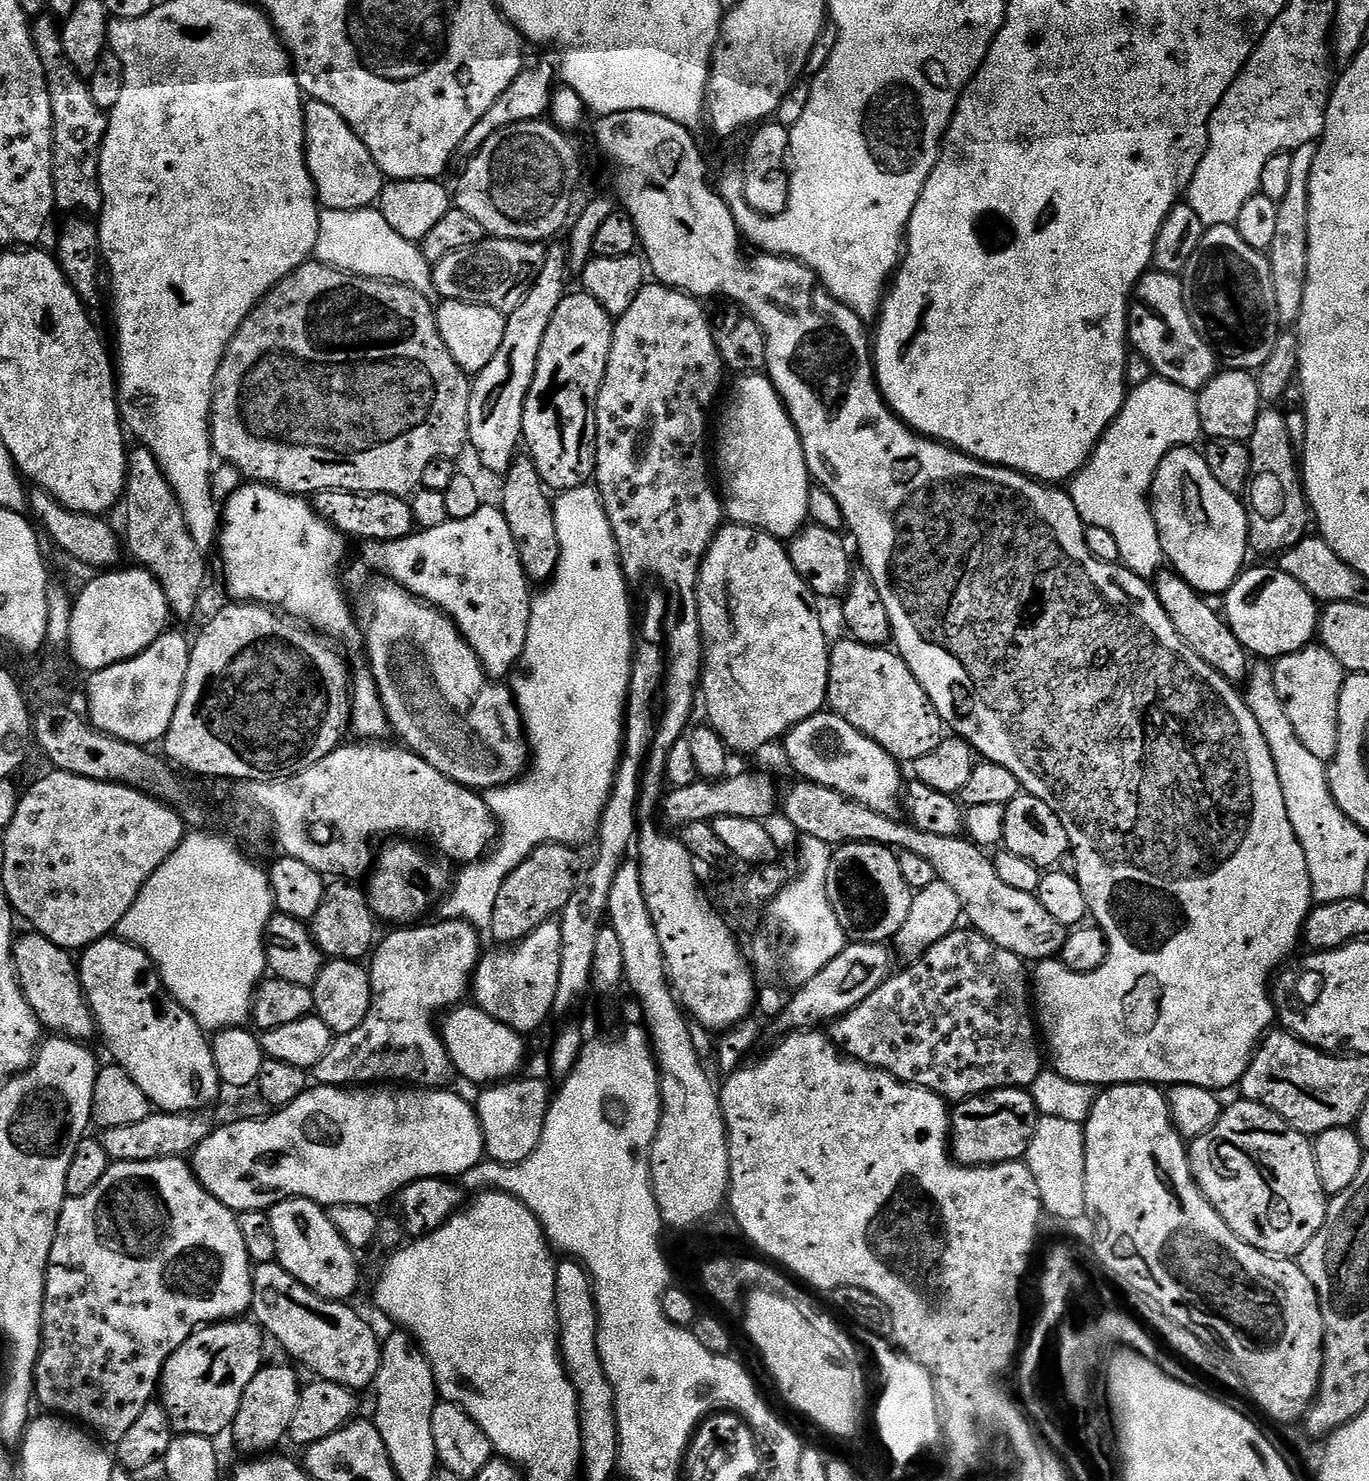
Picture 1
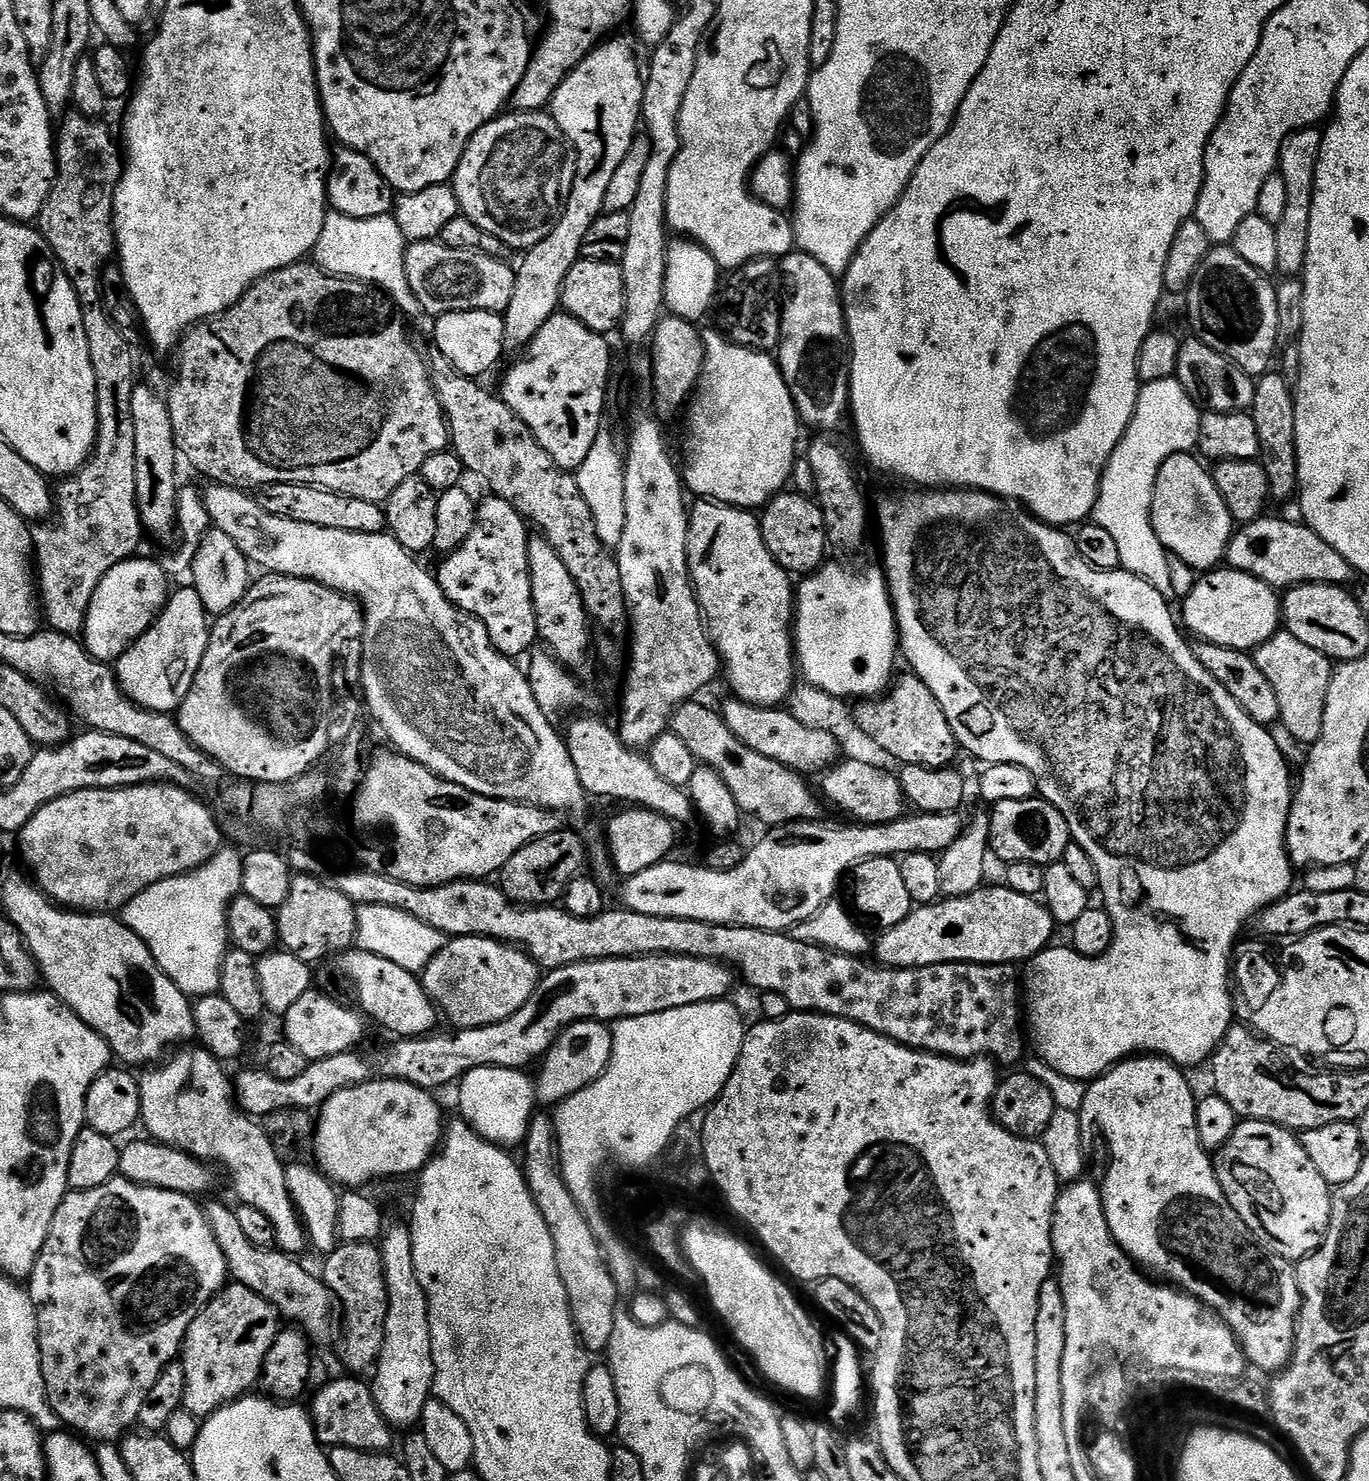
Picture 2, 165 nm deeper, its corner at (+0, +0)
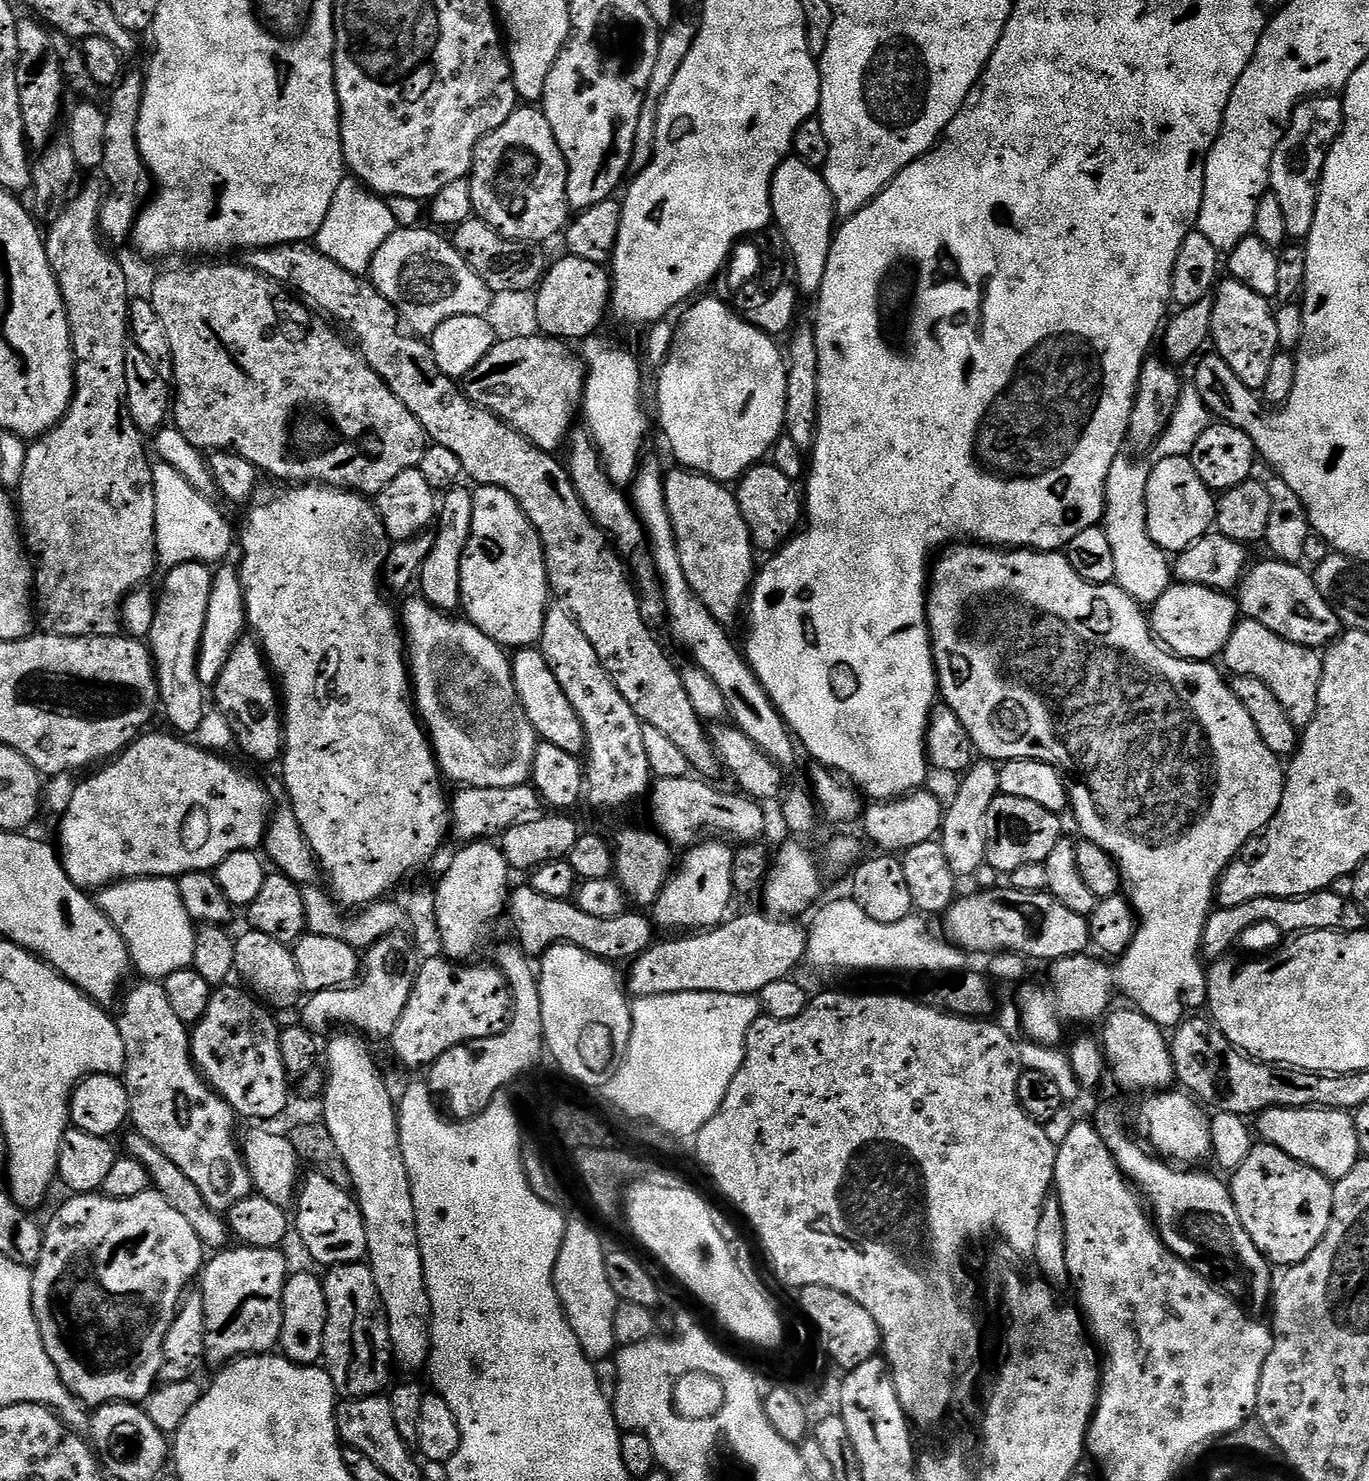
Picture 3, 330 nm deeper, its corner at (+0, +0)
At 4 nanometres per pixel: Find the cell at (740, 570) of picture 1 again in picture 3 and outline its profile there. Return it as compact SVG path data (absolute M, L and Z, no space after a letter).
M675 471L665 475L664 489L678 554L682 558L682 574L686 574L686 582L690 582L694 594L698 594L712 617L720 624L732 626L745 611L758 571L757 553L746 518L742 518L742 510L731 487L700 472Z

